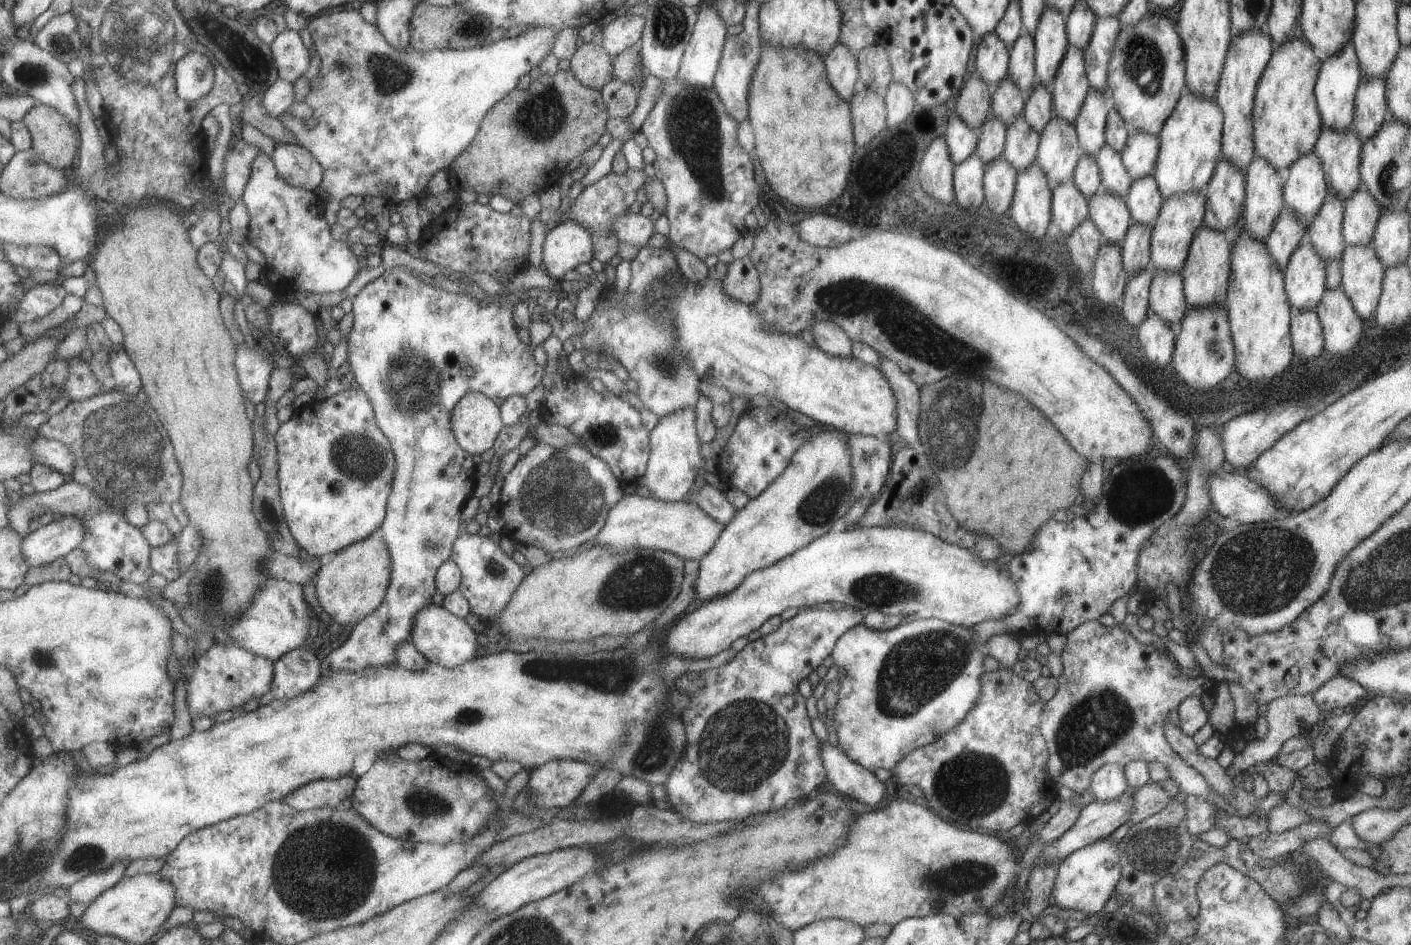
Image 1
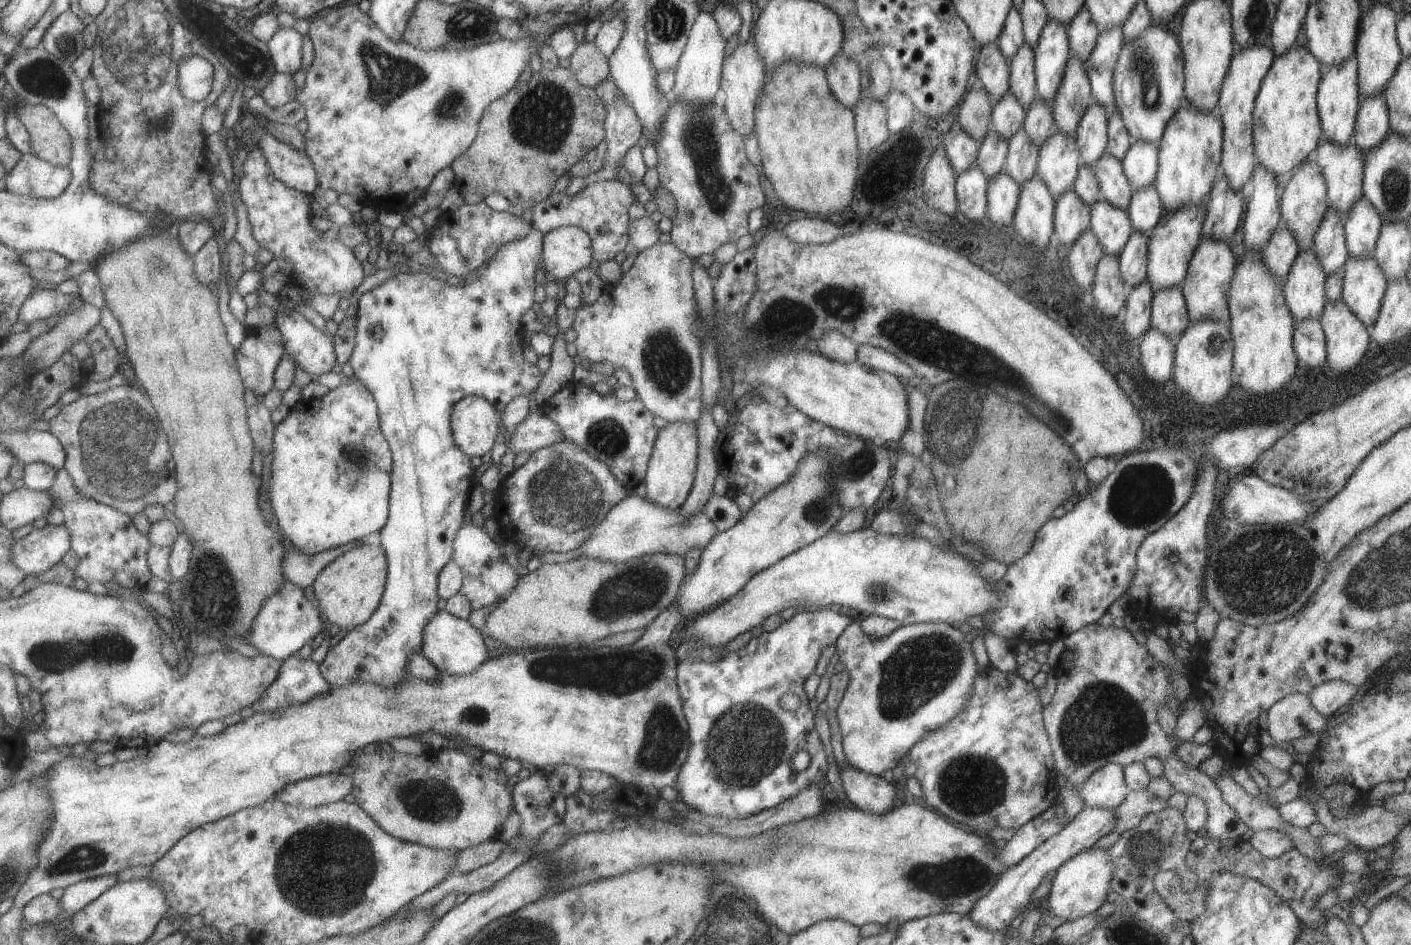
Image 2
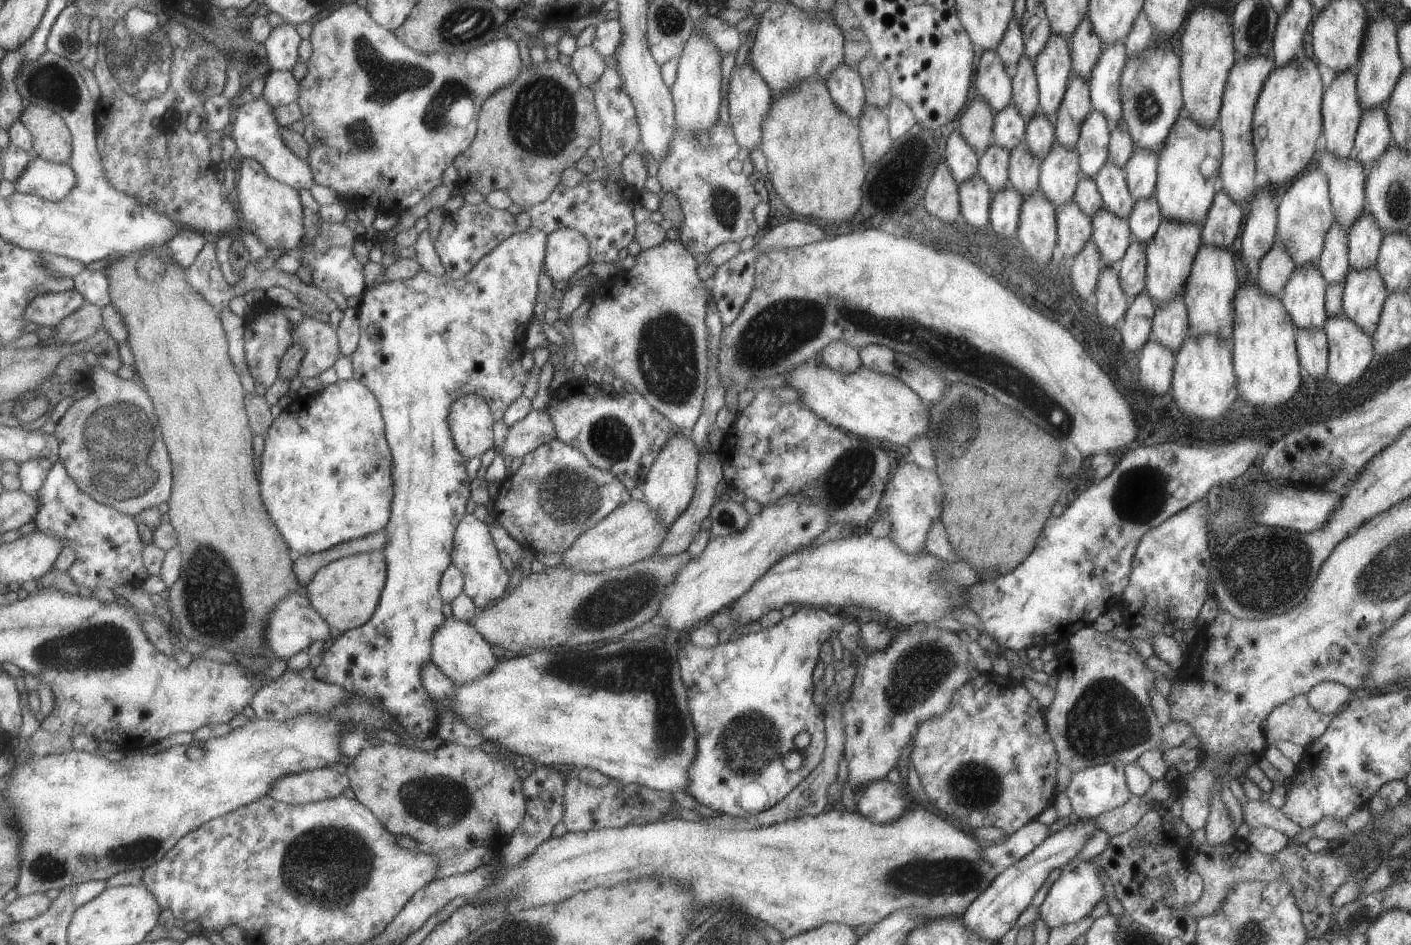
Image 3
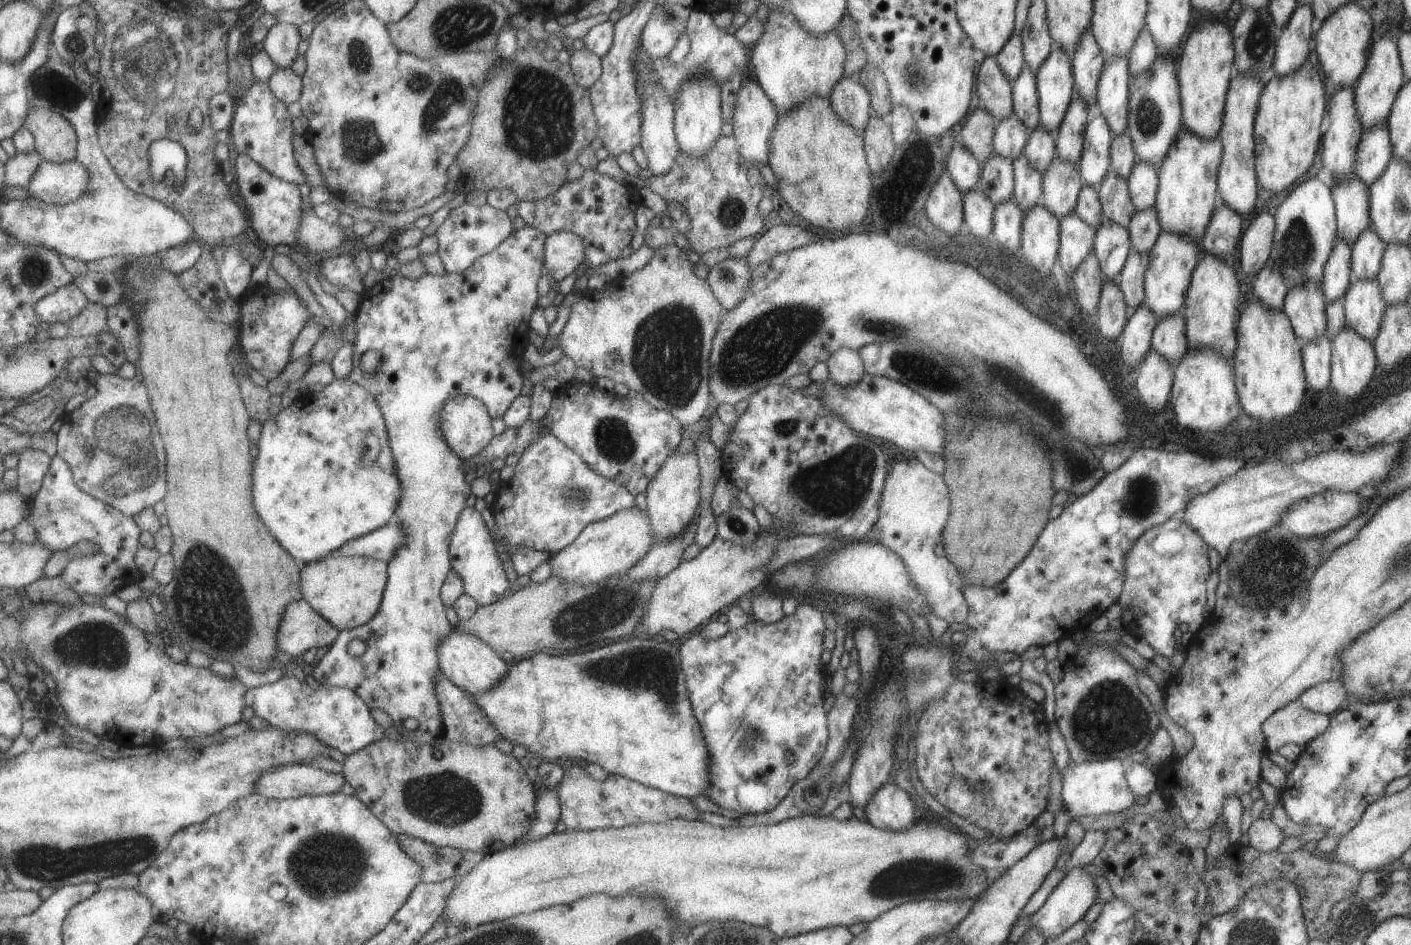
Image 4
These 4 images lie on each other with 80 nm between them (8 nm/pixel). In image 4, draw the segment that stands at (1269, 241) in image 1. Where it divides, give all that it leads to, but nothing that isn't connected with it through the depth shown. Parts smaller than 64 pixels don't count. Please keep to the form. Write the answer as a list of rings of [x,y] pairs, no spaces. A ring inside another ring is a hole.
[[[1273,261],[1264,262],[1256,272],[1255,281],[1252,283],[1252,294],[1267,308],[1281,309],[1287,288],[1280,268]]]

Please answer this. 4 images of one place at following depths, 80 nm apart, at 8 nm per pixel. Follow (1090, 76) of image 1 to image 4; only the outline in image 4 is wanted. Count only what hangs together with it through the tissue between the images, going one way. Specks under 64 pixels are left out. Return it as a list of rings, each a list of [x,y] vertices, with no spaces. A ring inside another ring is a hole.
[[[1123,55],[1106,59],[1096,82],[1097,108],[1113,136],[1126,130],[1128,111],[1128,60]]]

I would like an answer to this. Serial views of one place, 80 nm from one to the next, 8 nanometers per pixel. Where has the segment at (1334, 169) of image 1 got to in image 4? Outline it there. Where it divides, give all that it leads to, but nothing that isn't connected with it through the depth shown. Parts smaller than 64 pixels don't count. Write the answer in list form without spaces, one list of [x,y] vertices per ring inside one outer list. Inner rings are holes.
[[[1353,172],[1353,176],[1333,185],[1330,193],[1336,216],[1336,236],[1350,246],[1371,223],[1367,185]]]

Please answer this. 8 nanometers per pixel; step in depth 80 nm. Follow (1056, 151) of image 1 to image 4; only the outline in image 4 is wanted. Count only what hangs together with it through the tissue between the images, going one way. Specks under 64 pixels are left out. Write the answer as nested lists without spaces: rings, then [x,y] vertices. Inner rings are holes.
[[[1054,156],[1042,172],[1041,180],[1041,205],[1058,220],[1074,210],[1083,183],[1078,165]]]

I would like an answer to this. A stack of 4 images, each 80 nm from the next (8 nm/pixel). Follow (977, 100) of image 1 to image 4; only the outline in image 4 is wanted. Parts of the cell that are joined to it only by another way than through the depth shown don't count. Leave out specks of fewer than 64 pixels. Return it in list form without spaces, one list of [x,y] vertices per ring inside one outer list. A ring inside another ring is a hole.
[[[978,106],[966,119],[955,138],[982,163],[993,150],[993,133],[997,119]]]

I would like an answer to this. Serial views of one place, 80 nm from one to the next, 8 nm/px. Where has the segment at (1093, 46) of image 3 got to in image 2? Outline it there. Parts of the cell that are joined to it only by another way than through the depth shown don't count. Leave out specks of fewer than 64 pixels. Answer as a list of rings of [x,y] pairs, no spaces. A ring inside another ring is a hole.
[[[1084,4],[1069,21],[1066,26],[1066,33],[1071,52],[1075,53],[1084,62],[1089,56],[1090,50],[1095,46],[1099,33]]]

